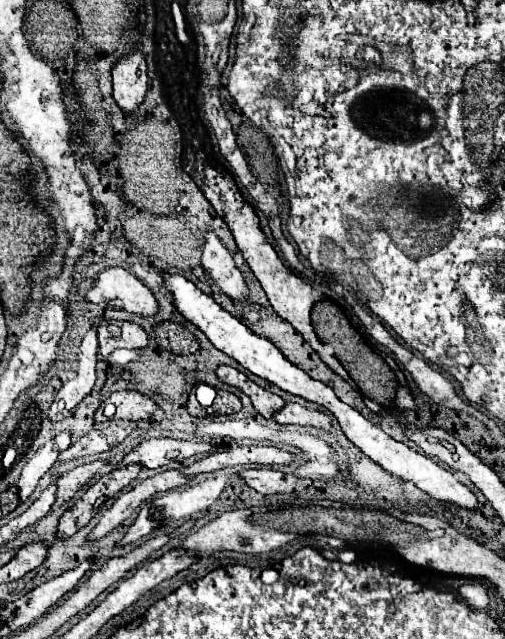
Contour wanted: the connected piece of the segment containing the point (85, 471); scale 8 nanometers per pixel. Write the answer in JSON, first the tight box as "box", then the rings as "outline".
{"box":[53,460,107,510],"outline":[[[103,460],[85,462],[85,464],[81,464],[81,466],[73,468],[71,472],[59,476],[59,480],[57,480],[57,500],[55,500],[55,504],[53,504],[53,510],[57,510],[63,502],[71,500],[71,498],[77,494],[77,490],[81,490],[105,464],[107,464],[107,462],[103,462]]]}

